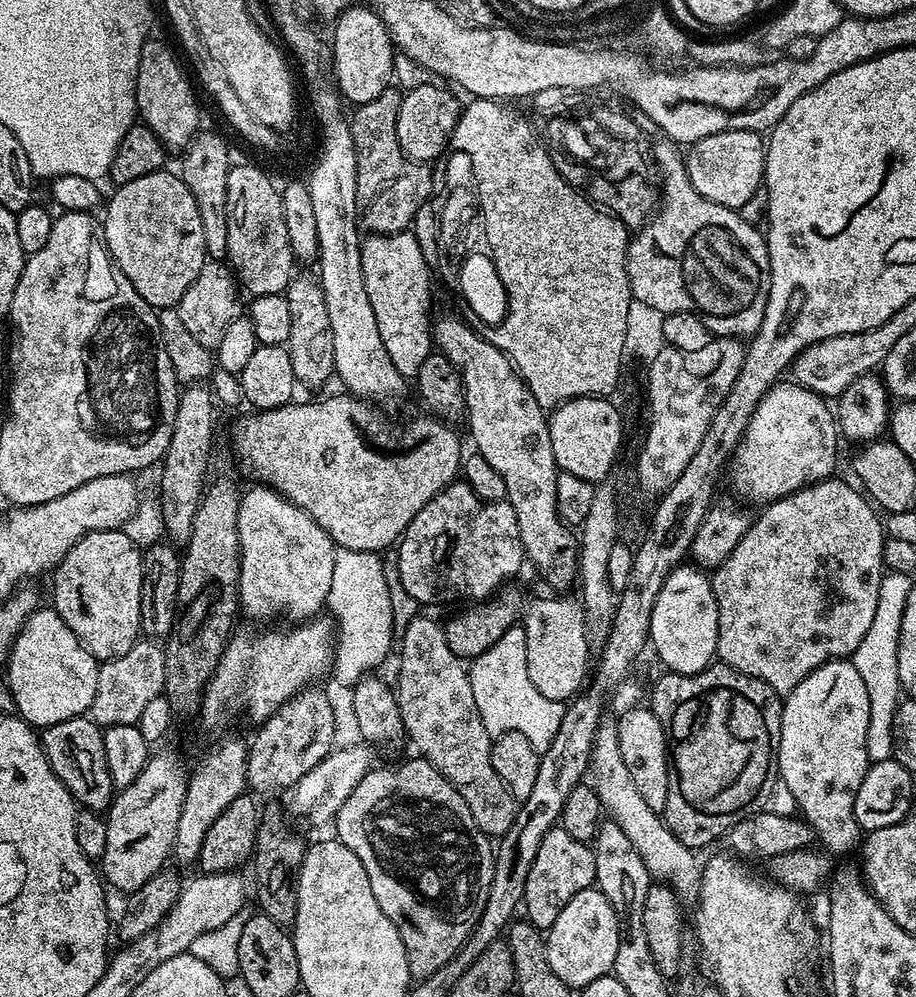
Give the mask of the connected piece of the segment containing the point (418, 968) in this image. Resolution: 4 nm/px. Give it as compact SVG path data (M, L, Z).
M415 759L408 760L405 764L396 764L393 768L376 766L372 771L366 773L358 782L358 786L354 786L354 790L350 790L350 798L346 798L346 802L342 802L342 810L338 810L338 814L334 818L334 825L336 824L334 836L341 844L354 850L354 854L358 854L358 862L362 862L362 866L366 870L366 878L370 878L370 890L374 890L374 898L378 898L378 906L382 906L386 918L390 918L394 922L394 926L406 946L409 973L413 977L423 978L428 975L430 966L437 963L436 956L447 958L454 955L467 942L469 934L474 930L474 926L486 906L490 878L494 874L494 844L474 822L474 818L470 814L470 806L466 806L462 794L458 794L455 786L429 760Z

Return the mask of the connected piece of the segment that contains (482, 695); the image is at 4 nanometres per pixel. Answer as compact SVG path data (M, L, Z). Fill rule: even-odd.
M513 626L481 656L471 661L468 677L474 690L474 702L489 736L495 738L504 732L518 730L530 738L534 750L544 752L550 746L558 726L562 726L565 705L540 694L527 674L528 642L523 627Z

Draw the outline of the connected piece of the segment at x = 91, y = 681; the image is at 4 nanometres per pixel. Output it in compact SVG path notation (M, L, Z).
M55 607L37 608L36 613L24 623L16 636L12 653L8 655L6 667L8 667L8 688L12 691L13 702L16 703L15 711L20 719L31 724L33 729L43 730L66 719L83 717L92 707L94 694L98 690L100 664L95 656L91 656L80 645L80 639L76 637L74 630L70 630L70 626L66 626L66 622L62 622Z

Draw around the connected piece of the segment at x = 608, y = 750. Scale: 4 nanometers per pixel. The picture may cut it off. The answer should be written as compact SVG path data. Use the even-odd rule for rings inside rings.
M605 715L598 730L594 734L594 746L588 762L587 779L592 789L598 794L601 809L614 821L630 838L630 842L646 862L649 877L663 882L676 891L676 897L685 905L692 906L700 899L701 861L696 861L697 853L682 842L664 823L661 813L650 810L642 794L634 786L630 778L630 770L626 770L626 762L622 762L622 746L618 746L617 717Z

